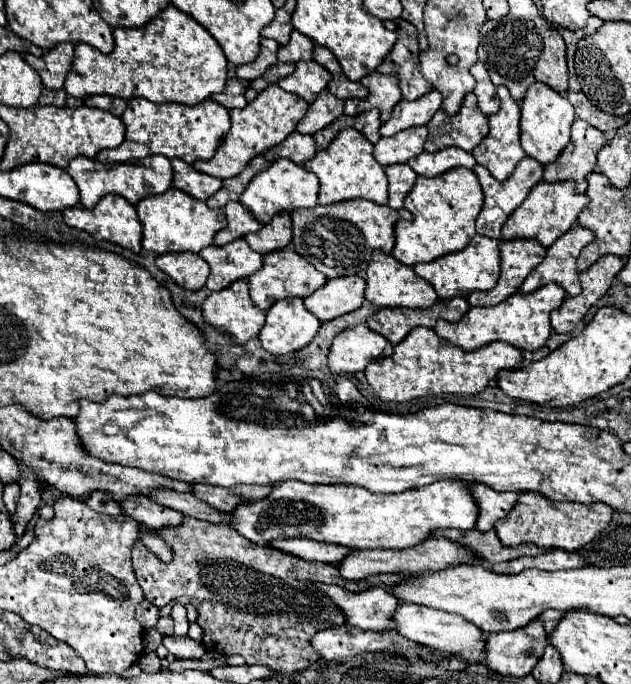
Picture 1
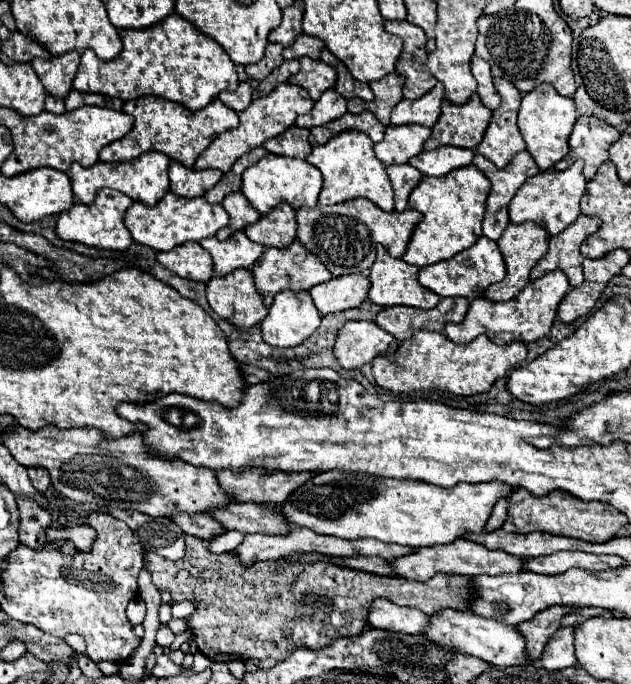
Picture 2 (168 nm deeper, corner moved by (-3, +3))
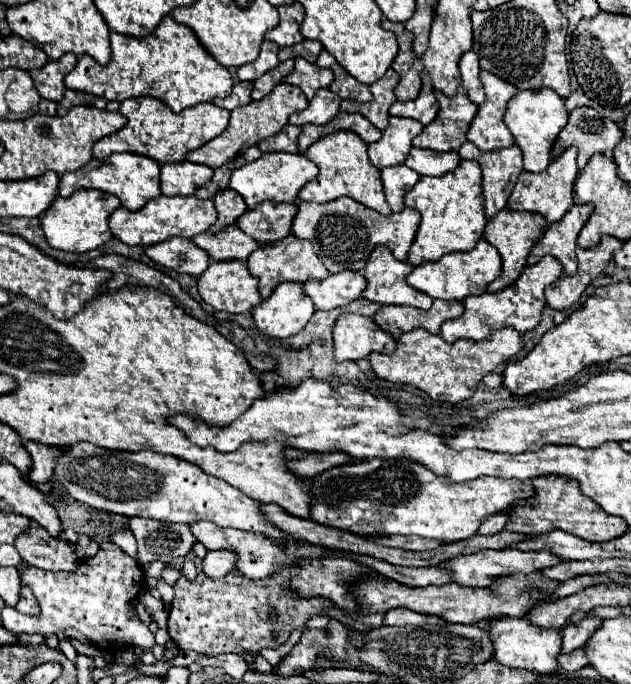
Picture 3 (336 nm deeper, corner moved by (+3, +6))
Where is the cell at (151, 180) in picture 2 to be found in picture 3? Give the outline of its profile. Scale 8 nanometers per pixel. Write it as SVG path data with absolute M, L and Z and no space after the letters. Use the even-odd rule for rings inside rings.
M114 153L106 159L92 159L84 167L72 173L64 173L60 177L60 189L58 189L60 197L68 197L78 189L98 189L112 193L120 199L122 207L126 207L128 211L138 211L150 199L160 195L160 165L150 157L132 153Z

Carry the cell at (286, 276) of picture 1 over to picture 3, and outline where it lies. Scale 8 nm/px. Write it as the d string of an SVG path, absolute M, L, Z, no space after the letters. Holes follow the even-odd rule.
M288 235L276 243L268 243L268 245L260 245L254 253L250 253L248 257L248 269L254 277L258 277L258 291L262 295L262 299L268 299L270 293L274 291L274 287L278 283L284 281L296 281L296 283L306 283L308 279L326 279L330 273L324 267L324 263L318 259L318 255L314 253L312 245L304 239L298 239L294 235Z

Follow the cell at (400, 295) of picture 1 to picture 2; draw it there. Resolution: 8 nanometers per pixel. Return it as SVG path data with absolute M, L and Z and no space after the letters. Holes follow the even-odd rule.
M378 246L376 252L378 252L376 254L376 262L370 268L370 282L372 282L372 286L370 286L370 292L368 292L368 298L374 304L380 304L384 308L402 304L402 306L414 306L414 308L424 308L424 310L434 308L438 304L440 296L430 292L428 288L424 288L418 282L418 268L416 266L404 262L402 258L392 258L386 252L386 248L382 248L382 246Z

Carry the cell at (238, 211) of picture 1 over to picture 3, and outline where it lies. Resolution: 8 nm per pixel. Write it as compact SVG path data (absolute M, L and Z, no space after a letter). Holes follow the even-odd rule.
M224 189L224 191L216 193L214 205L216 205L216 211L218 211L218 219L210 227L212 233L220 233L224 227L236 223L236 219L248 209L246 203L244 203L244 199L242 199L242 195L238 195L232 189Z

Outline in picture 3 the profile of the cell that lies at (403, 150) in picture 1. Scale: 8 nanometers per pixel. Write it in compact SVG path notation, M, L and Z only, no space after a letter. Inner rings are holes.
M390 117L386 131L382 131L382 139L368 145L368 157L372 165L384 169L404 163L412 149L412 139L420 135L422 129L422 123L414 119Z

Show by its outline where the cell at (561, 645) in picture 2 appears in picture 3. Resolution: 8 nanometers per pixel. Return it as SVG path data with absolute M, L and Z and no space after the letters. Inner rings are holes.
M586 615L580 623L572 623L572 625L566 625L562 631L564 631L564 639L562 639L562 653L572 653L574 649L582 647L588 637L592 635L592 631L596 631L598 627L602 625L602 619L596 617L596 615Z

